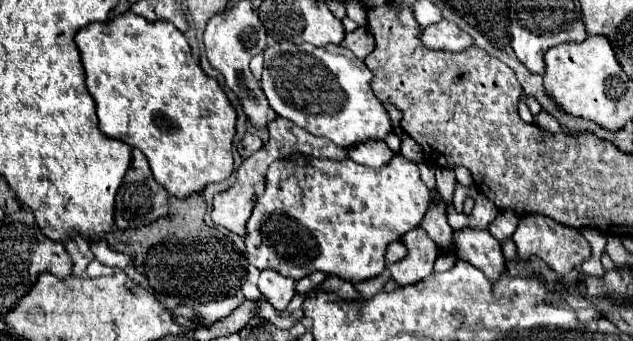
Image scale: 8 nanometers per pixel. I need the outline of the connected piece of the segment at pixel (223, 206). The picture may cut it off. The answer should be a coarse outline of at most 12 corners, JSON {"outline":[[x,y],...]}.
{"outline":[[245,174],[215,194],[211,218],[245,236],[255,198],[265,192],[265,174]]}

